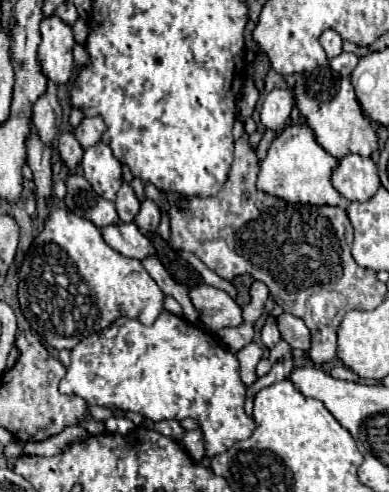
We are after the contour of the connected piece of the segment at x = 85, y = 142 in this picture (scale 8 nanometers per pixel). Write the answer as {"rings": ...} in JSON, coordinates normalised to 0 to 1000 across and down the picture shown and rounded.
{"rings":[[[239,236],[239,240],[213,240],[208,252],[193,260],[193,280],[203,285],[203,293],[213,301],[229,301],[239,293],[249,293],[265,276],[265,268],[275,264],[265,240]]]}

